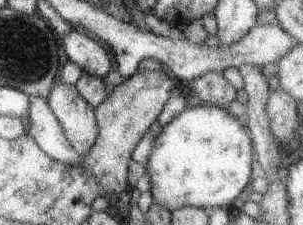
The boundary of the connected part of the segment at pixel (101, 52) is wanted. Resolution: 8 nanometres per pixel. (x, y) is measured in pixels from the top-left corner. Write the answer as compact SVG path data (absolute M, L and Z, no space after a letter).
M73 27L63 36L61 42L68 60L78 64L83 72L99 78L103 78L110 72L111 58L109 58L108 48L87 32Z

